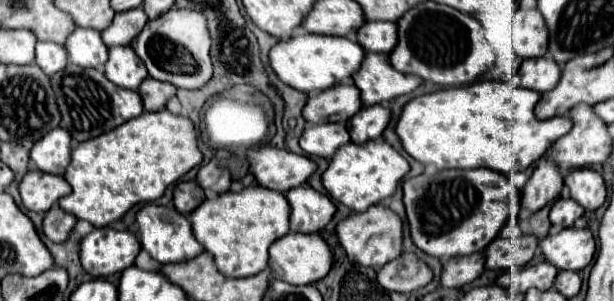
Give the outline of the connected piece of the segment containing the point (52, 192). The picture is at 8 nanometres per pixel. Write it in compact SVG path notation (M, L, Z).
M32 170L20 182L22 202L34 212L48 212L66 194L70 194L70 184L64 180L64 176Z

